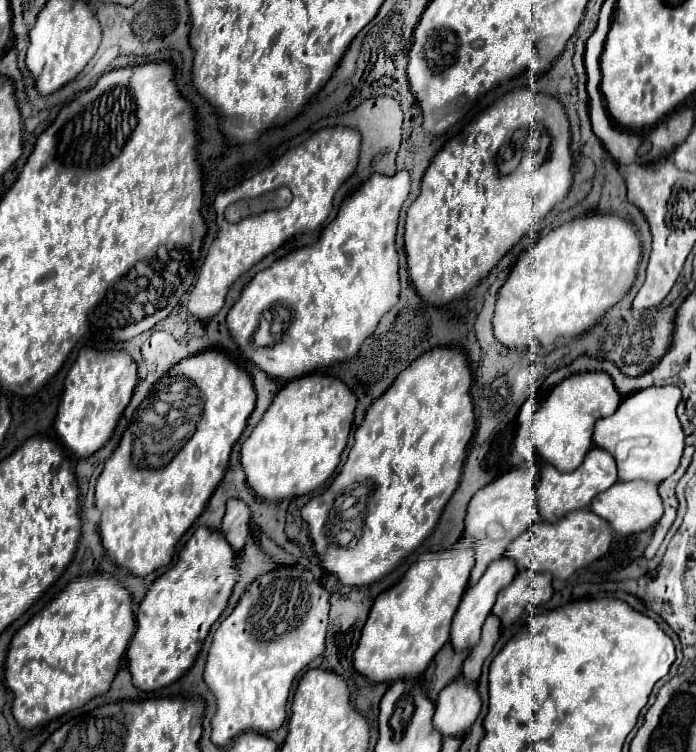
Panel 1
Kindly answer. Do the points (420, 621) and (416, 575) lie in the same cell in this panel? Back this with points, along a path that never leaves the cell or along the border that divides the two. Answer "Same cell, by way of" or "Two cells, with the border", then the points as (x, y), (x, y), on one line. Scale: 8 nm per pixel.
Same cell, by way of (411, 598)

